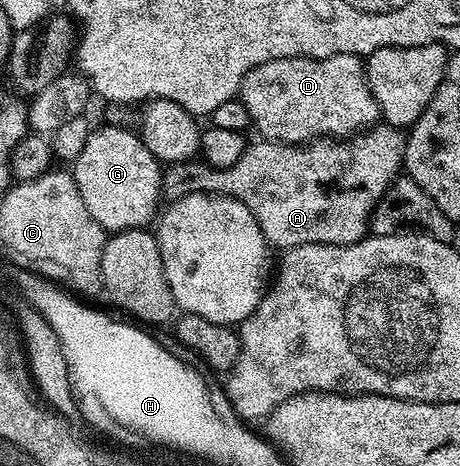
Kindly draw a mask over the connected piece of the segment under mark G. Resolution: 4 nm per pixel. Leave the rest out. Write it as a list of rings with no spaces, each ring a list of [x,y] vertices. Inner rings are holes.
[[[106,125],[99,127],[98,131],[97,128],[90,130],[83,153],[71,164],[71,174],[75,185],[79,185],[83,205],[87,205],[87,213],[91,213],[106,232],[145,227],[148,219],[158,214],[157,203],[162,202],[162,164],[145,148],[140,134]]]

